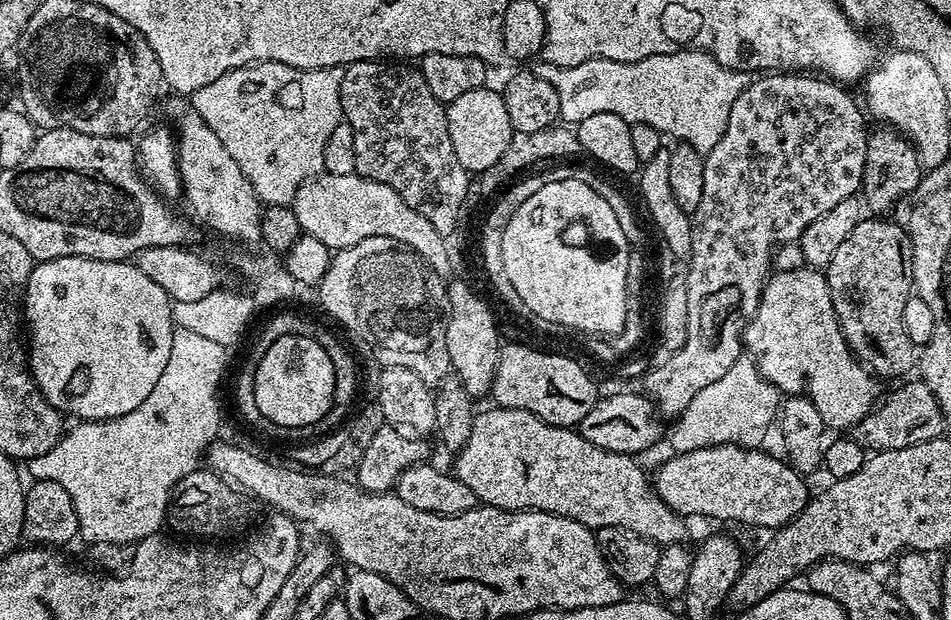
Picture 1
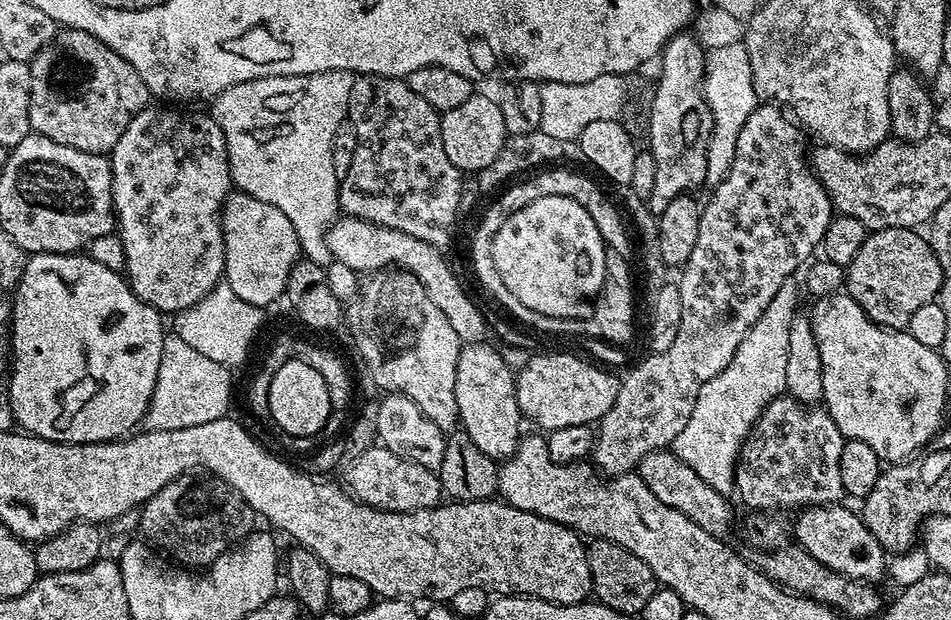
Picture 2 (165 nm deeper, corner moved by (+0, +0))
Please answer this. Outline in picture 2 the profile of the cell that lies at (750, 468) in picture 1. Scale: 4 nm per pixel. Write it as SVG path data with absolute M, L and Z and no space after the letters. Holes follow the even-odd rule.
M843 503L821 504L814 508L801 508L795 513L796 521L792 524L792 532L796 535L795 543L804 551L809 552L819 564L834 570L838 574L848 577L849 580L863 580L877 582L886 576L886 553L884 547L878 542L870 530L864 525L863 519L856 516L848 508L843 508Z

